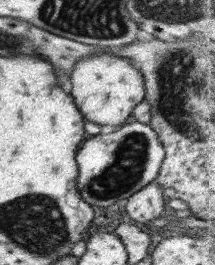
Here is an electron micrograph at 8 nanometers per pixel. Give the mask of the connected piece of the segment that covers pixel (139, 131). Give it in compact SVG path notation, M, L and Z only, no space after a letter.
M136 120L126 121L110 133L86 136L74 156L78 170L75 186L80 199L96 207L126 199L155 179L164 154L156 132Z

